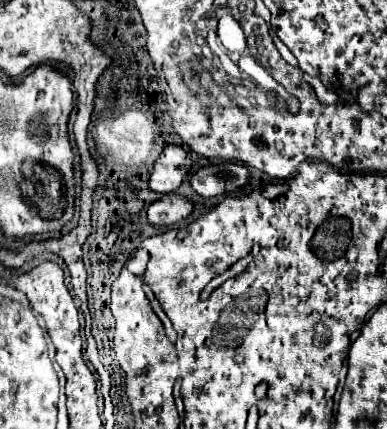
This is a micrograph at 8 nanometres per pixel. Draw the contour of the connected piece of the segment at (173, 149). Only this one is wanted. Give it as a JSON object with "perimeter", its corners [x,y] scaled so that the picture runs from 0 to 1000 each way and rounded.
{"perimeter":[[[429,340],[398,382],[398,401],[388,410],[388,438],[419,452],[460,443],[491,387],[496,368],[470,340]]]}

